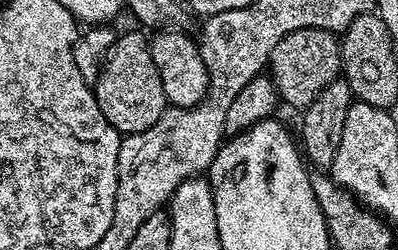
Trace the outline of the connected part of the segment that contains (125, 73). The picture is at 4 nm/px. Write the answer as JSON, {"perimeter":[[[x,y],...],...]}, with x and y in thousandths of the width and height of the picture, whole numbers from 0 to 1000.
{"perimeter":[[[357,120],[319,124],[291,152],[289,176],[269,204],[269,232],[254,272],[254,296],[236,320],[234,360],[239,400],[264,452],[264,484],[284,500],[284,516],[299,524],[302,544],[342,540],[364,516],[374,516],[394,488],[425,416],[415,388],[415,356],[405,356],[405,292],[394,292],[394,260],[384,260],[384,212],[372,144]]]}

